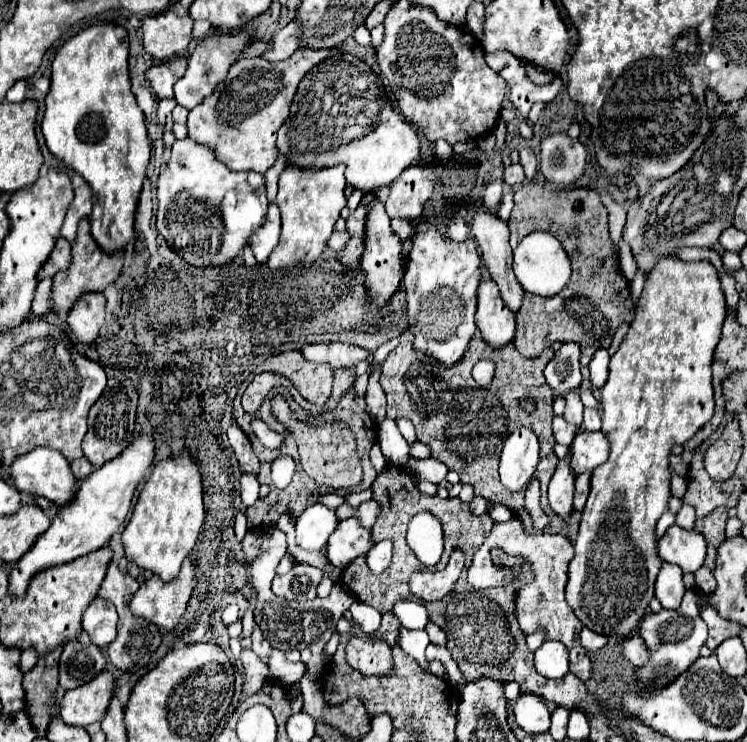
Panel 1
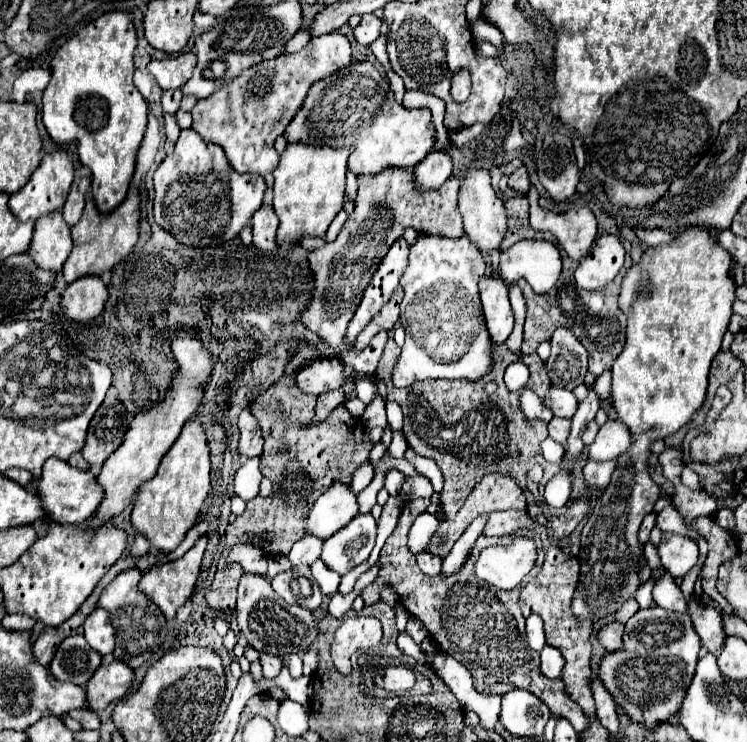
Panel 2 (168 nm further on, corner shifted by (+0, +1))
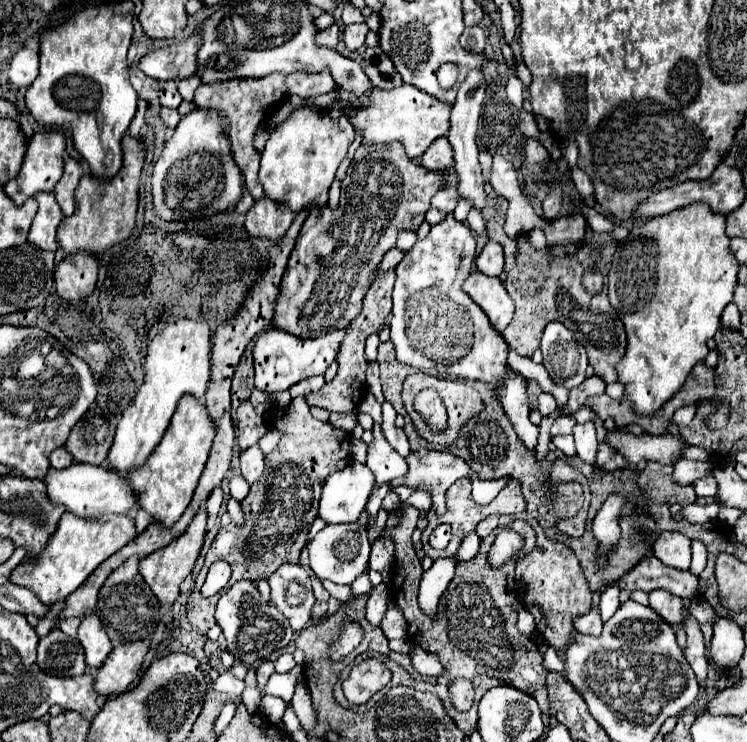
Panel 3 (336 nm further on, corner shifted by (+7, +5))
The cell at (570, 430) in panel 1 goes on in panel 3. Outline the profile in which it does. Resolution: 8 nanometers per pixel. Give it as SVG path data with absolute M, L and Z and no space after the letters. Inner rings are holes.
M559 416L553 426L551 426L551 436L559 436L559 434L571 434L575 426L575 418L573 416Z

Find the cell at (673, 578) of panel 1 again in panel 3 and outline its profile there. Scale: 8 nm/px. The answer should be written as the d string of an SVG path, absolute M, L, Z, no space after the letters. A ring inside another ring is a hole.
M653 590L649 592L649 606L663 618L667 624L683 624L683 600L673 596L667 590Z

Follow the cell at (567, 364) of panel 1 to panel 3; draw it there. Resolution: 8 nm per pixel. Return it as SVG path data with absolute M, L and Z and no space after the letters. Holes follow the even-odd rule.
M547 324L541 340L541 352L543 366L547 368L553 382L565 386L567 390L583 384L587 370L587 354L583 344L579 344L563 324Z

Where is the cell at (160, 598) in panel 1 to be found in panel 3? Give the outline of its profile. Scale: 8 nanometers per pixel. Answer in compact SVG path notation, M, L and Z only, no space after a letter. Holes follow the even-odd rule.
M199 510L195 514L195 518L191 520L191 524L187 526L187 532L183 532L183 536L179 540L175 540L175 544L169 544L167 548L159 548L159 552L151 552L151 556L141 558L139 572L161 604L173 604L177 600L179 586L195 568L195 562L199 558L199 552L201 552L201 546L205 540L205 532L207 532L205 524L207 524L207 512Z

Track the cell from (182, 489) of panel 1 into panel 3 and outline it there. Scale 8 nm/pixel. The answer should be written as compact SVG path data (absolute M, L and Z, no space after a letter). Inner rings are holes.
M183 396L183 400L179 400L175 416L171 418L171 428L167 428L167 436L163 436L159 448L151 452L151 460L147 460L143 468L129 472L127 480L131 480L129 484L139 492L141 508L153 514L155 520L163 522L167 528L173 526L189 506L207 462L213 438L215 424L211 422L211 416L207 416L207 408L193 396Z

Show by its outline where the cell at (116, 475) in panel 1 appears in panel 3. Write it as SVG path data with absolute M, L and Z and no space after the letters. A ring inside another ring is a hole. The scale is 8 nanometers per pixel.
M181 318L151 340L145 358L145 382L117 424L115 444L109 452L109 464L113 470L125 474L139 468L163 438L179 398L185 394L201 398L205 394L209 382L209 354L211 330L201 320Z

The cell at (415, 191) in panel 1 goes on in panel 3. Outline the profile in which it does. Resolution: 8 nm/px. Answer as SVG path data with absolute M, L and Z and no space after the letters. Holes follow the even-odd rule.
M447 136L437 138L427 148L427 152L421 156L421 166L425 166L427 170L443 170L453 166L453 150Z

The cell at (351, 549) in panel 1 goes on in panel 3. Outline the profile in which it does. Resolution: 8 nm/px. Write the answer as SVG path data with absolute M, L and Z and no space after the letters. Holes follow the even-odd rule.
M357 522L353 524L337 524L325 526L309 544L309 568L319 580L329 580L335 584L353 584L359 574L367 568L371 544L367 540L367 530L361 528Z

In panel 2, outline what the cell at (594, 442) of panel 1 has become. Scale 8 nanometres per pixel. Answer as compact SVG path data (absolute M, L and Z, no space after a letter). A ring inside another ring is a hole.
M606 420L604 426L600 426L594 442L588 446L588 460L594 462L606 462L614 460L622 450L630 446L630 432L624 424L618 420Z

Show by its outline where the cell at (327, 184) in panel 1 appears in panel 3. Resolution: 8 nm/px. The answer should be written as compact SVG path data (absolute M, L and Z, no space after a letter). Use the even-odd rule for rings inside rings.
M299 106L289 118L271 130L261 152L259 180L265 194L275 202L285 202L293 212L311 204L327 206L327 192L335 178L339 162L347 156L347 148L355 138L355 130L347 116L331 120L319 106Z

